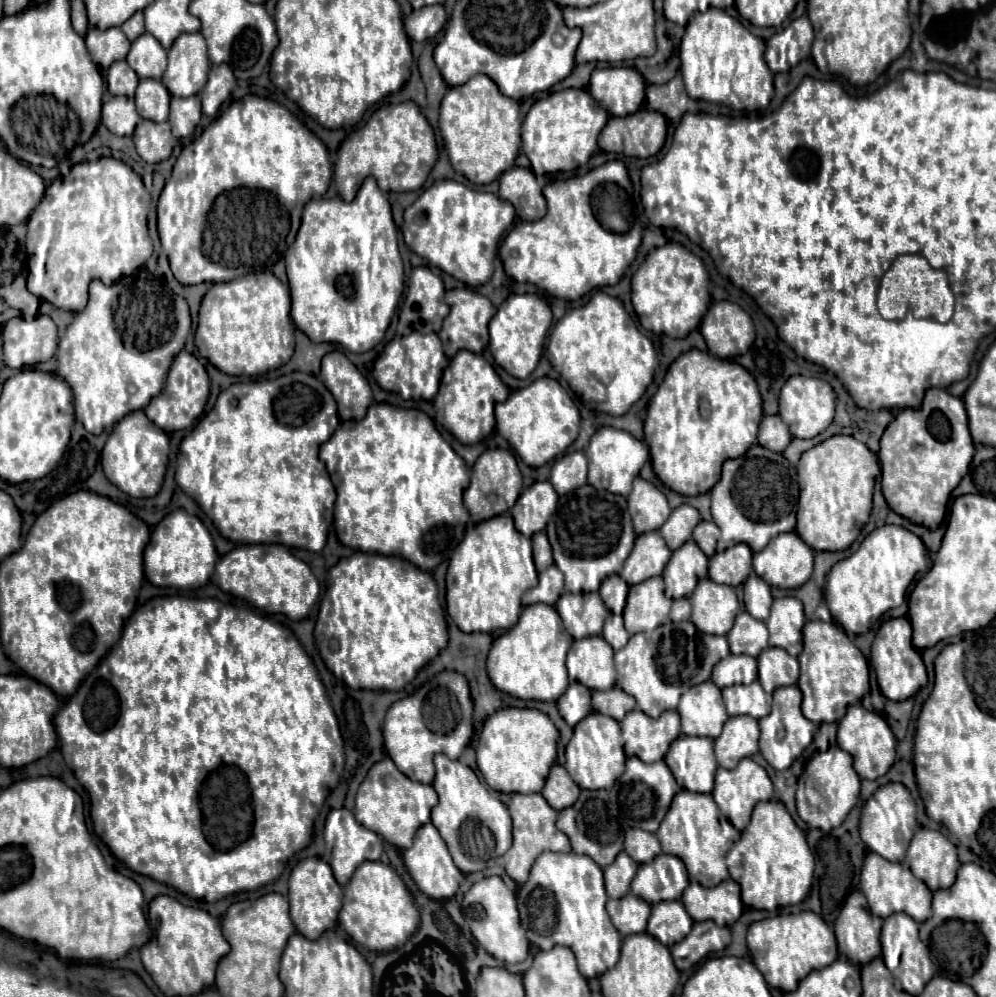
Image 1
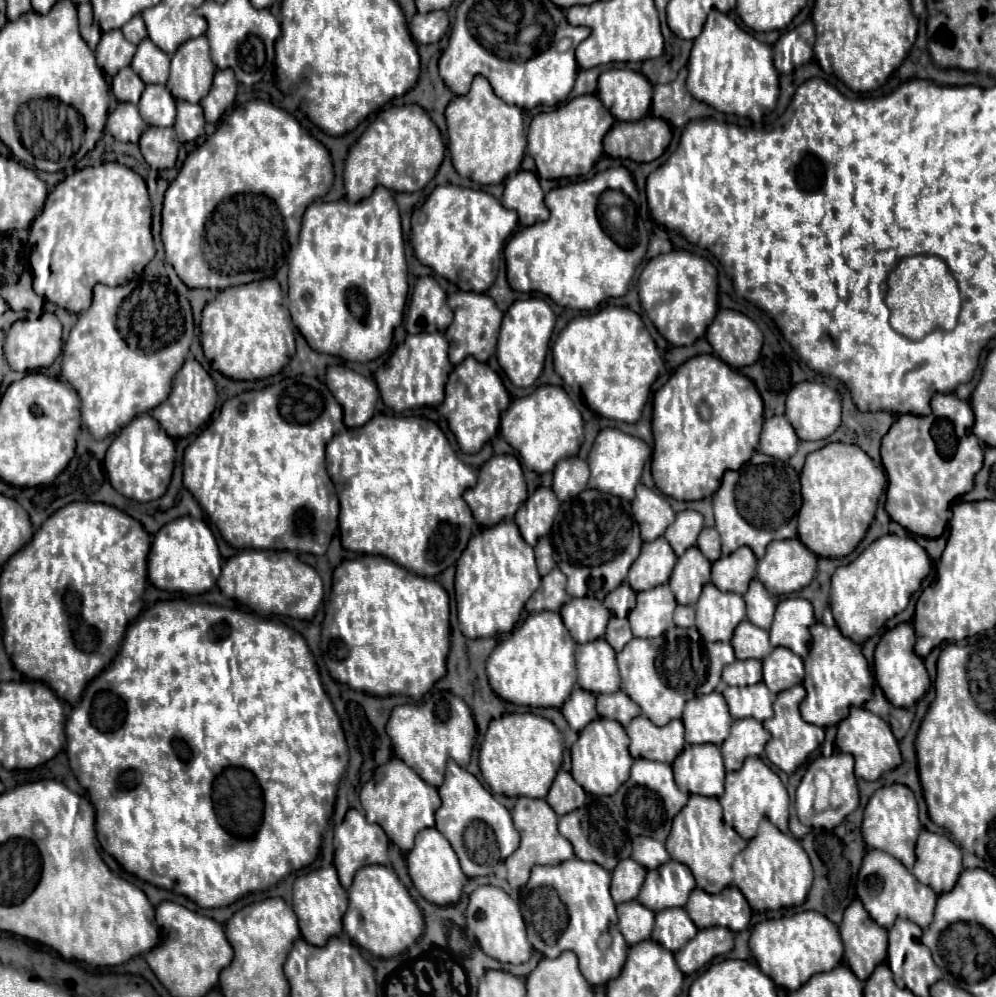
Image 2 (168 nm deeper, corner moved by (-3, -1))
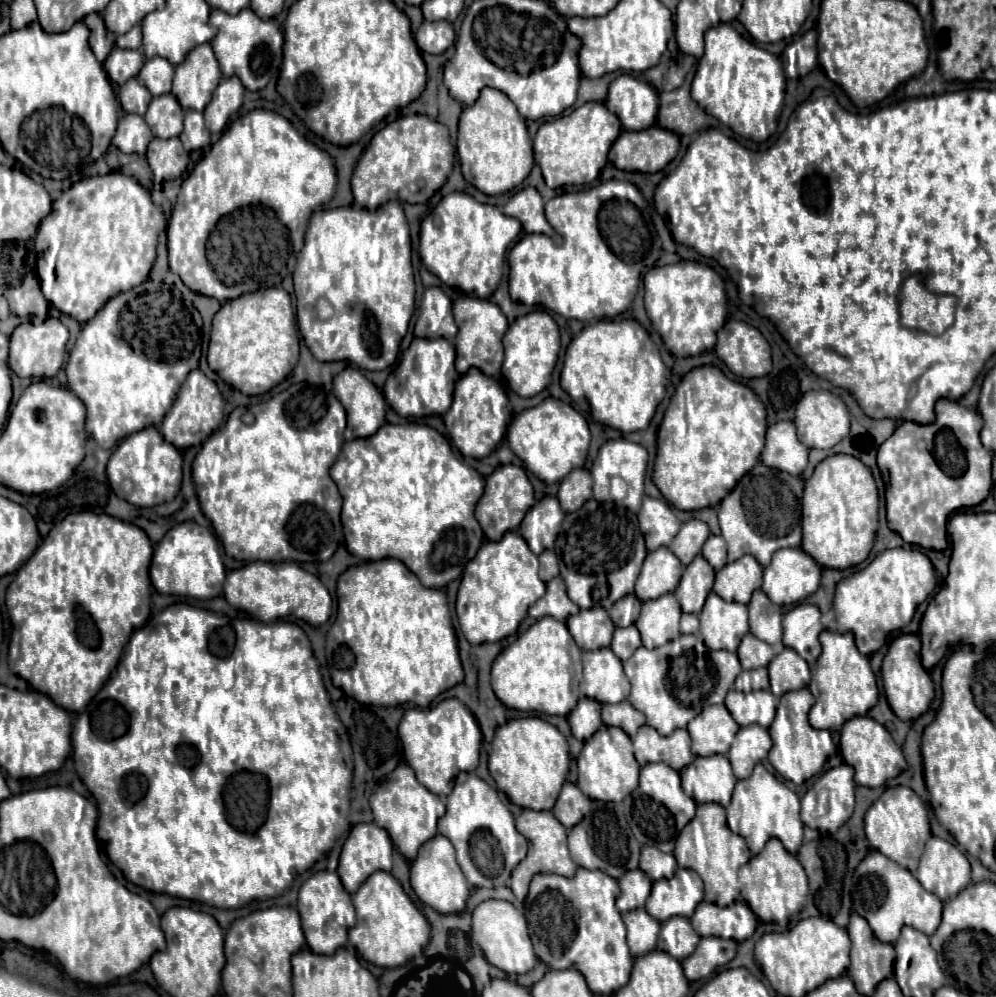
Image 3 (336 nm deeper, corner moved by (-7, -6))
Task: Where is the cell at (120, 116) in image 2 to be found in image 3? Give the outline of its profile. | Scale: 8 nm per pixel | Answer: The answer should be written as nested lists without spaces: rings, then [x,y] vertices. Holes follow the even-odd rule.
[[[126,114],[116,128],[114,140],[112,144],[120,150],[120,152],[136,152],[136,154],[144,154],[146,152],[146,144],[152,140],[152,132],[148,128],[148,124],[144,122],[142,116],[138,114]]]

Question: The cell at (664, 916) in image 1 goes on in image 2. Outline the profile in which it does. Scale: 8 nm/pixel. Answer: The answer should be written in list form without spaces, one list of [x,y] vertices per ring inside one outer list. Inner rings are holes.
[[[672,907],[672,909],[666,909],[666,911],[656,913],[656,925],[654,925],[652,941],[660,943],[668,951],[672,951],[672,953],[678,951],[696,933],[698,933],[698,929],[692,923],[692,919],[686,915],[684,909]]]

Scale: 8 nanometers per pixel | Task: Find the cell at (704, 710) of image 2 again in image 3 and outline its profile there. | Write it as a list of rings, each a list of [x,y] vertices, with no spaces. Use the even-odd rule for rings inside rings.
[[[710,704],[688,724],[694,756],[726,754],[738,728],[724,704]]]

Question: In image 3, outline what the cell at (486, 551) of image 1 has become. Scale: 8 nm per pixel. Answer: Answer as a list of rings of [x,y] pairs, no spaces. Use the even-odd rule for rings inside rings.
[[[506,532],[498,542],[484,542],[478,554],[466,564],[458,588],[456,616],[470,644],[498,642],[512,636],[528,608],[546,592],[538,576],[538,556],[530,552],[520,532]]]

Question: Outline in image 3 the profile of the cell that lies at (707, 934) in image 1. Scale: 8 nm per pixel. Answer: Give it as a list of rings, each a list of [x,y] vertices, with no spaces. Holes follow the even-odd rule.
[[[702,938],[694,956],[688,956],[682,962],[684,974],[688,980],[700,980],[710,976],[718,966],[728,964],[738,950],[738,942],[722,938]]]

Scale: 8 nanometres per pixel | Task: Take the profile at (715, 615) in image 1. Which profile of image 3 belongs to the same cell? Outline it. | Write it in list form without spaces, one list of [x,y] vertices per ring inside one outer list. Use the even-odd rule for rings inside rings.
[[[714,592],[706,598],[700,620],[700,636],[714,650],[736,652],[742,636],[748,632],[748,608],[744,604],[730,604]]]

